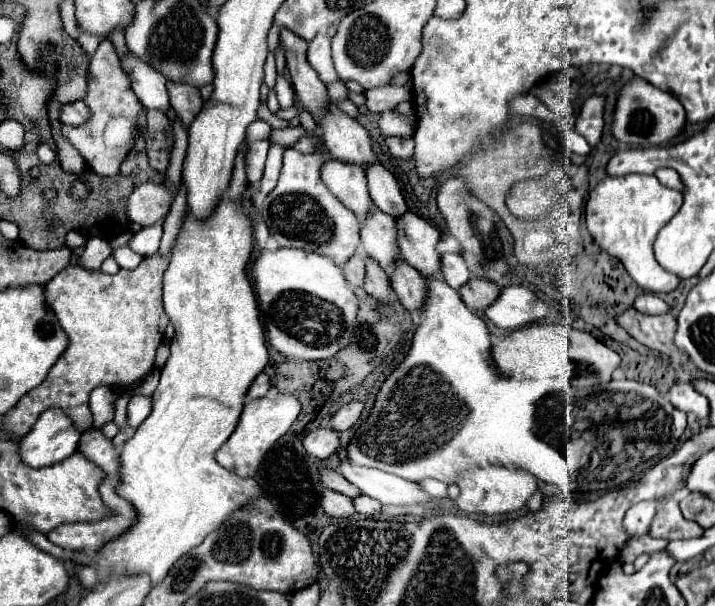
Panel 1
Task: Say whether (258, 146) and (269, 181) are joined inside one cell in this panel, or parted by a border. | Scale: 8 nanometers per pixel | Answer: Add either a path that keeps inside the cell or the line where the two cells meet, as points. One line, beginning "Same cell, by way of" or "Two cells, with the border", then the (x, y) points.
Two cells, with the border (259, 187), (261, 179), (263, 178), (270, 142)

